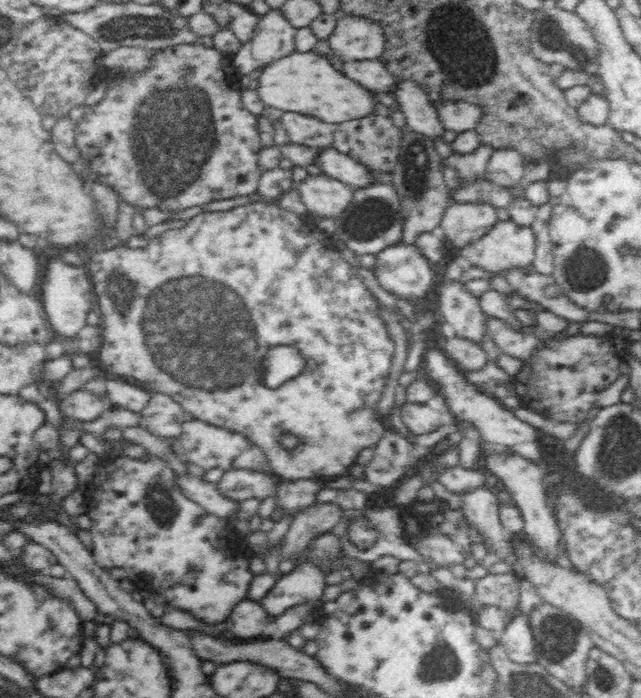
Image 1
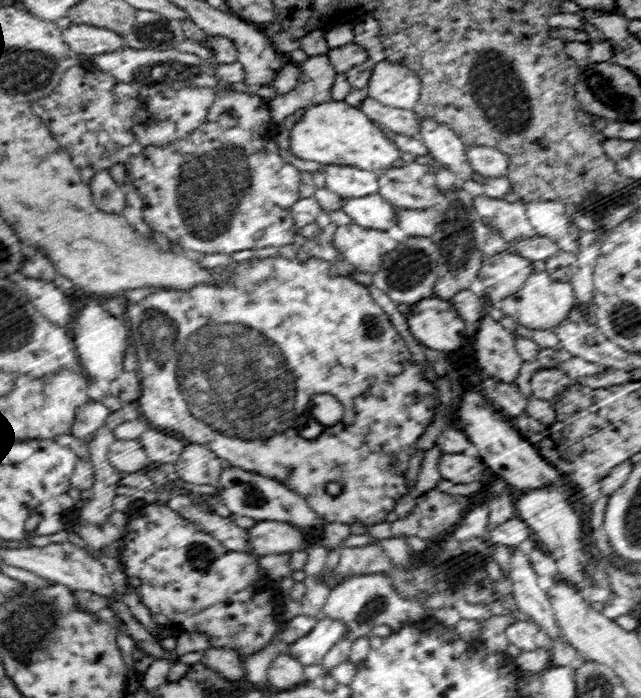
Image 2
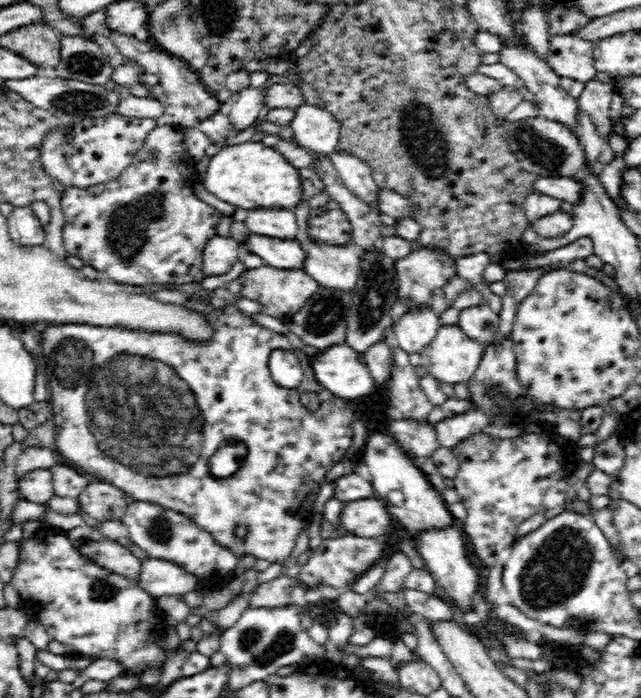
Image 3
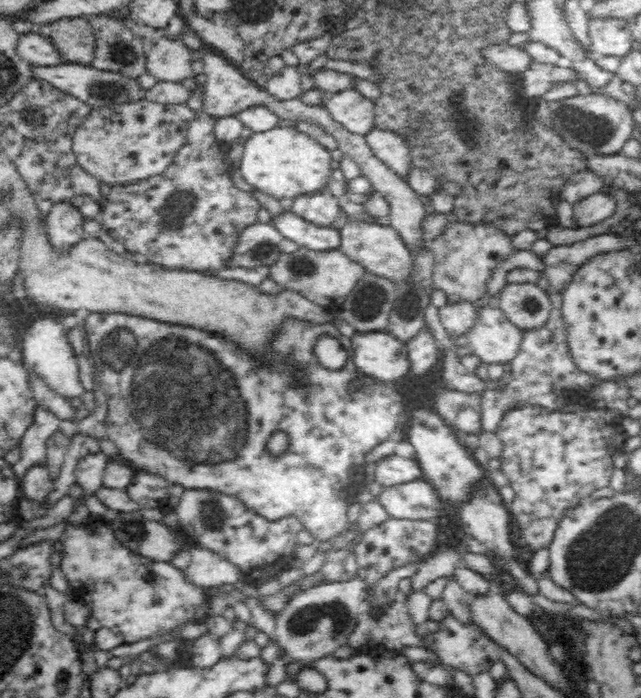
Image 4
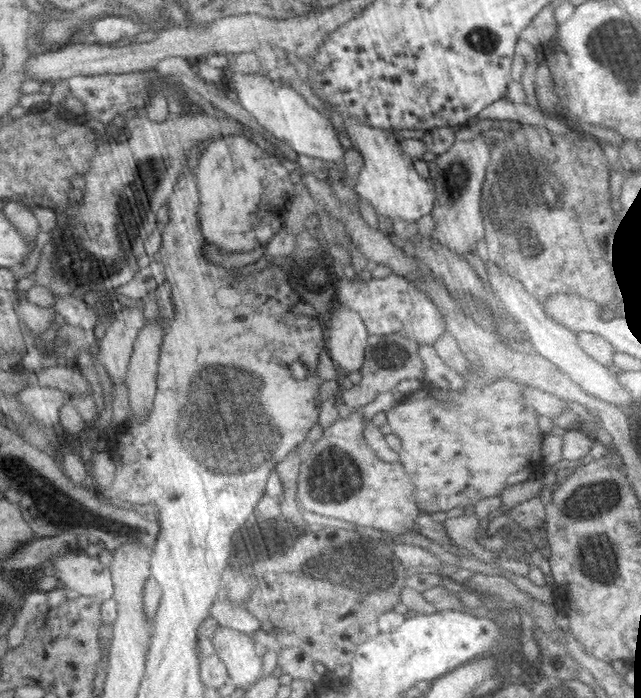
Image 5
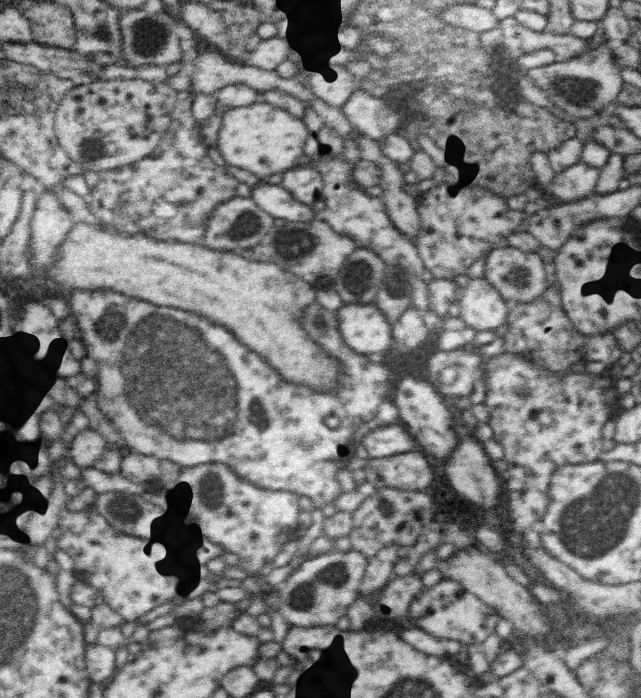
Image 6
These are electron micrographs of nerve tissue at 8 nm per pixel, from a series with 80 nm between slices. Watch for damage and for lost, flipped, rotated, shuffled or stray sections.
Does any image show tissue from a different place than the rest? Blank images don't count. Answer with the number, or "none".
5

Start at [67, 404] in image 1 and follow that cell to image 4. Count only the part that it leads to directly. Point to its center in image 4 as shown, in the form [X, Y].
[89, 474]

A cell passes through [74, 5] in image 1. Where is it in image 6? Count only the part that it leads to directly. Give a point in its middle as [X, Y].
[8, 26]

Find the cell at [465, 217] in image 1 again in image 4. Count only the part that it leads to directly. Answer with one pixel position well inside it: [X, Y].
[457, 318]

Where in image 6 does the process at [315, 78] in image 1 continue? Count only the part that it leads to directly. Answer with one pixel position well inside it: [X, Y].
[266, 141]

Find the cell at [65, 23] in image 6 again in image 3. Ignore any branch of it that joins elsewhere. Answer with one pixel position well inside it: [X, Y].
[39, 44]

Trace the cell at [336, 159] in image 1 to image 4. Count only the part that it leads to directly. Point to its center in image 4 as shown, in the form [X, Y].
[289, 225]

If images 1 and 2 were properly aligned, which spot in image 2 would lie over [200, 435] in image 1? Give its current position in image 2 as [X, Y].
[239, 483]

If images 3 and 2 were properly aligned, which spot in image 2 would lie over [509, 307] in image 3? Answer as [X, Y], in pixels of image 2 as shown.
[592, 255]

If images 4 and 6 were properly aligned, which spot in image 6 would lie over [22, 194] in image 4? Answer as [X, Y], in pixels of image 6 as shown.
[8, 177]

